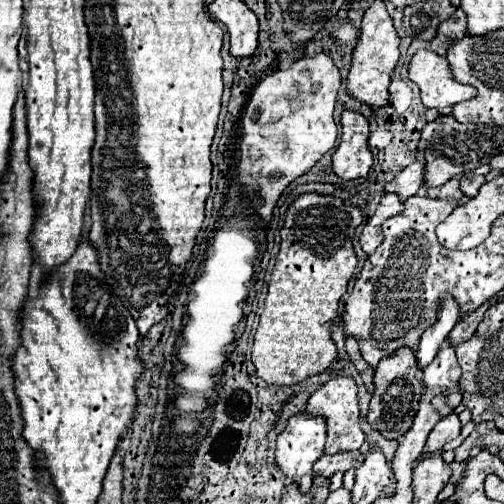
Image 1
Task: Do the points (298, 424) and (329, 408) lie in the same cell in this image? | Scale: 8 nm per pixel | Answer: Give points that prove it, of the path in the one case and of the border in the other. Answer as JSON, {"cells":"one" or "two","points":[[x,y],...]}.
{"cells":"two","points":[[306,410],[310,412],[310,414],[322,415],[326,419],[327,440],[325,454]]}

